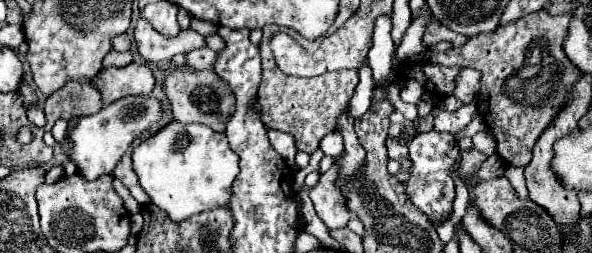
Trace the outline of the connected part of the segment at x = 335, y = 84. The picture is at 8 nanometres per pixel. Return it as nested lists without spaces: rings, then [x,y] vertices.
[[[273,24],[262,28],[262,32],[262,42],[260,42],[262,84],[258,88],[258,102],[264,108],[262,122],[268,128],[290,132],[296,138],[296,148],[312,154],[318,148],[320,138],[334,130],[338,114],[344,108],[348,108],[348,100],[352,98],[354,88],[358,84],[358,70],[336,70],[316,78],[298,78],[282,74],[282,70],[278,70],[274,62],[270,40],[275,33],[286,33],[286,27]]]

